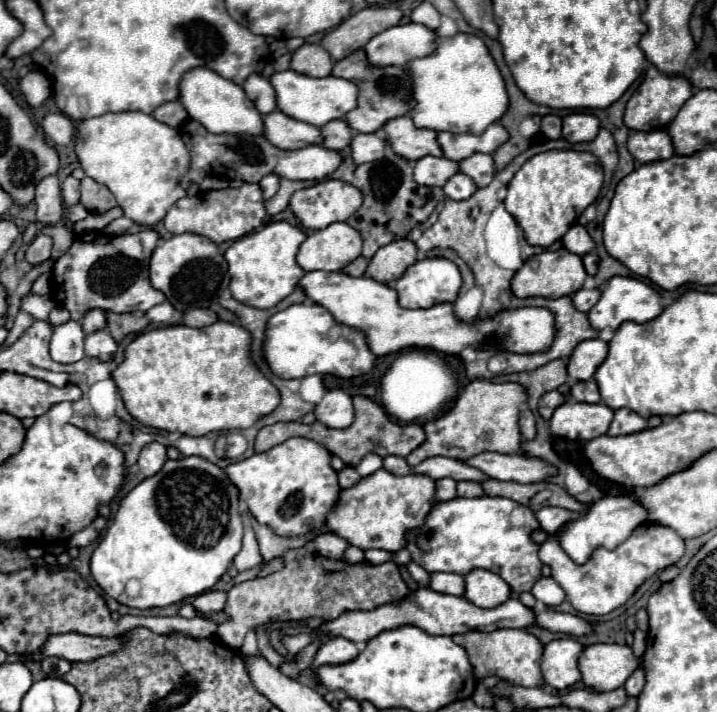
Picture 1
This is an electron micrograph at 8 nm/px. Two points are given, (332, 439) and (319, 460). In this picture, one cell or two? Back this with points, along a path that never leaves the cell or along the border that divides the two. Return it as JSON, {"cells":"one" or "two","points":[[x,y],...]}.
{"cells":"two","points":[[254,453],[266,452],[273,448],[273,446],[289,440],[289,438],[303,437],[310,438],[317,442],[317,444],[324,446],[332,455]]}

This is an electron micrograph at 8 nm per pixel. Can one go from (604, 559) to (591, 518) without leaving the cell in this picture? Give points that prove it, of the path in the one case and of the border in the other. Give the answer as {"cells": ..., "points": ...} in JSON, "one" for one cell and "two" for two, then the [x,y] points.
{"cells":"two","points":[[577,565],[582,566],[589,562],[597,548],[603,547],[607,550],[614,550],[619,544],[625,542],[627,538]]}

